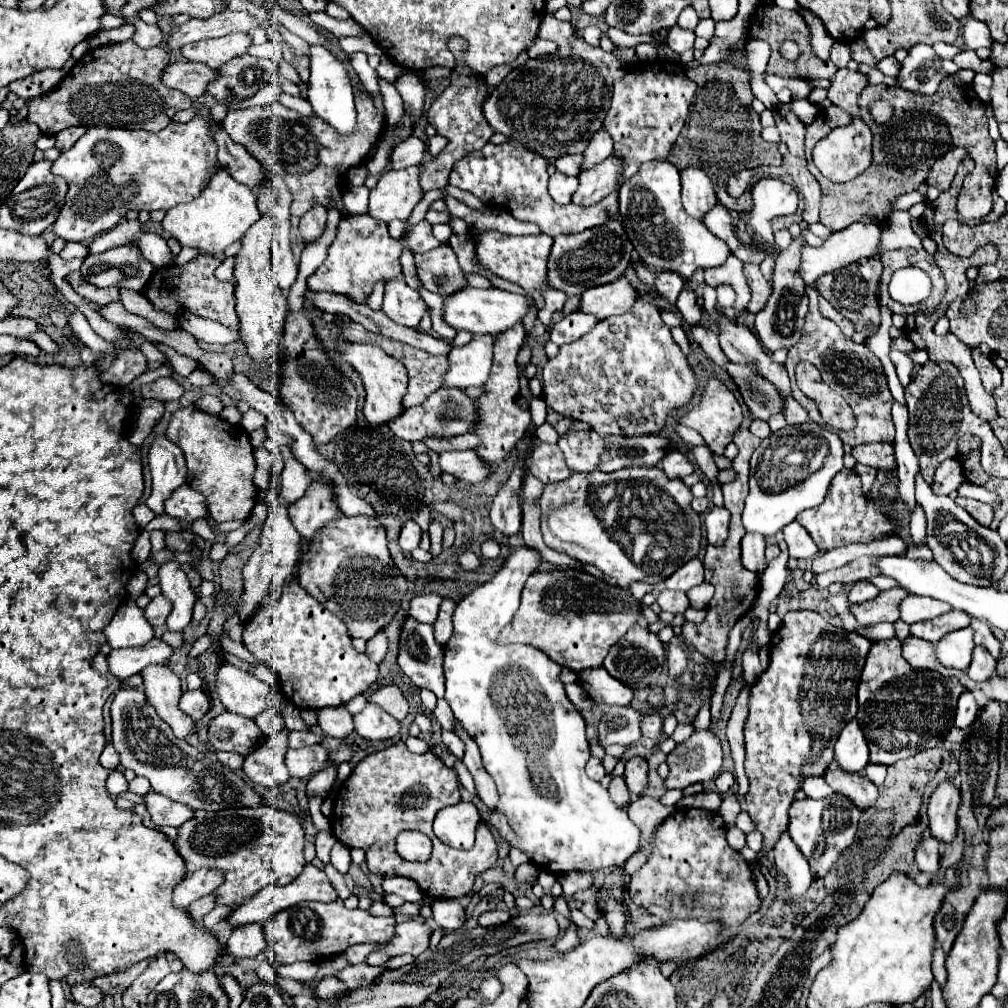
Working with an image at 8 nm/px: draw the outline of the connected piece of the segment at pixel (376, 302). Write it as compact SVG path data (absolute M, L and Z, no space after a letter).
M379 280L375 286L373 286L373 292L369 296L369 302L367 306L371 306L373 310L379 310L381 308L381 300L383 300L383 286L385 286L387 280Z

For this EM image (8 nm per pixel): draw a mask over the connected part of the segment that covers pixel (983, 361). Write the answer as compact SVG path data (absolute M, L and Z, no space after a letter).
M975 346L975 348L971 348L971 352L973 352L973 362L975 362L975 366L977 366L977 370L979 370L979 374L981 374L981 382L986 392L991 392L1001 386L1002 376L1001 372L999 372L999 368L993 364L993 360L989 358L989 356L985 356L985 354L981 354L981 350Z

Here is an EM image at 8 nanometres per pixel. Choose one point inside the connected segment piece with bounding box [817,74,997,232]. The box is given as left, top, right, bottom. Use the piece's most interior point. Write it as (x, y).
(925, 127)

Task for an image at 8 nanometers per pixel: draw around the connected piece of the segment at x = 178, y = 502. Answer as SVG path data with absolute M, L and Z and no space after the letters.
M183 484L175 490L175 494L165 502L165 512L181 522L185 522L185 530L191 530L191 524L199 518L207 518L207 502L205 496L193 490L189 484Z

